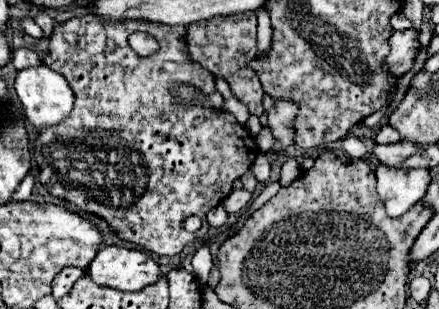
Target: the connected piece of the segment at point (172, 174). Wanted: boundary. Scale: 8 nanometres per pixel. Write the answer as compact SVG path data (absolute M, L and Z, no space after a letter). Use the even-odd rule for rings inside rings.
M91 16L71 18L69 22L55 26L43 64L65 76L75 94L71 114L57 126L47 126L37 132L33 156L39 166L39 182L47 192L79 206L87 214L105 218L121 240L159 256L179 254L189 242L201 238L209 230L205 214L221 204L231 192L233 182L249 170L259 148L247 128L239 126L231 112L221 112L219 116L213 114L213 106L223 104L223 96L217 92L213 76L189 58L185 26L149 22L103 24ZM139 30L151 34L153 30L159 30L161 48L157 54L141 58L131 50L127 38ZM173 82L195 86L203 94L203 100L179 102L179 98L171 94ZM193 214L203 220L195 238L183 228L183 222Z

